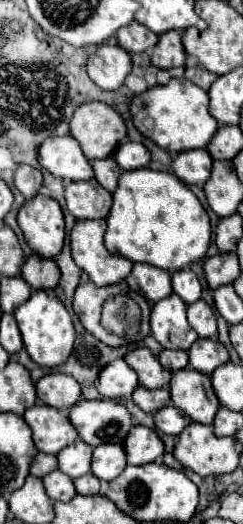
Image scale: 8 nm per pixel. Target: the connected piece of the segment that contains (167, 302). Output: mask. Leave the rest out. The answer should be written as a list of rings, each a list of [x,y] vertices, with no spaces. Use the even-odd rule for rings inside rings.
[[[173,293],[153,305],[151,311],[151,335],[163,349],[189,349],[197,339],[195,331],[185,317],[187,305]]]

